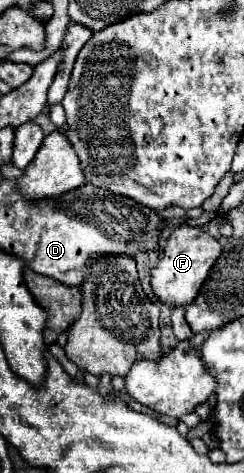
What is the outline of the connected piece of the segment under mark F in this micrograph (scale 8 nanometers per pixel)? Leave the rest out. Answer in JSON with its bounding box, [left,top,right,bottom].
[152,224,220,306]

